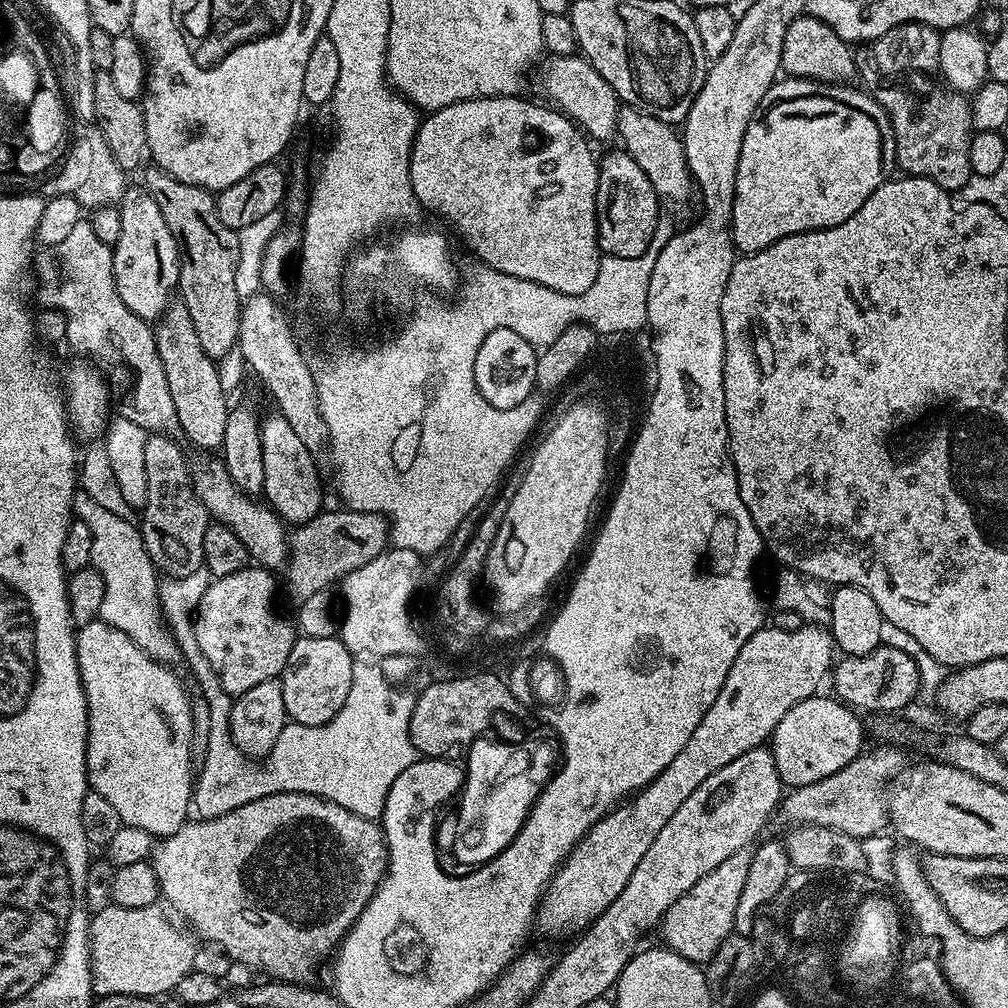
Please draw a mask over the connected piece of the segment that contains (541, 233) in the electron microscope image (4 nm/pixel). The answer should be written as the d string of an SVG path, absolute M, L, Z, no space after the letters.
M519 95L479 96L476 100L454 102L437 112L425 115L421 119L420 127L416 129L416 140L412 144L410 154L412 192L421 209L433 208L446 223L452 224L453 230L476 251L476 256L480 259L477 261L483 267L510 274L514 278L522 278L526 282L538 282L550 290L558 290L558 294L581 296L583 292L590 290L590 286L594 286L602 255L596 225L596 191L600 185L600 165L597 157L592 157L593 145L586 139L585 133L563 112L552 106L543 108L540 104L531 104L528 100L520 99Z

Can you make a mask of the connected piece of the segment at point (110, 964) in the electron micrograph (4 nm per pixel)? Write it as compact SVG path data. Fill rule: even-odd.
M112 902L91 917L88 959L92 965L92 990L97 997L160 998L163 992L175 990L178 981L193 971L197 941L183 927L180 929L175 924L177 921L165 912L160 906L130 910L123 903Z

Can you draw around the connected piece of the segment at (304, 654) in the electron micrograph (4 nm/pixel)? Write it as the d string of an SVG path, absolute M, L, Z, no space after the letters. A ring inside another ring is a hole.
M300 636L292 643L290 658L279 677L282 698L288 711L288 720L293 724L322 726L342 710L346 694L350 694L352 681L353 653L349 652L343 640L330 638L310 638Z

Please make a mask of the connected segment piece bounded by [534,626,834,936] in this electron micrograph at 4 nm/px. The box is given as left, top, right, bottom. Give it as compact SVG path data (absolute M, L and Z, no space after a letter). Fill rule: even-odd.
M765 626L760 628L749 640L742 650L738 650L738 658L734 658L734 666L730 666L730 674L726 674L726 682L722 682L722 690L718 698L706 710L702 722L690 734L690 742L686 742L683 750L670 762L668 768L664 768L646 788L641 788L631 798L625 799L619 806L611 809L608 815L601 818L592 829L588 831L587 836L583 836L577 842L576 847L564 860L563 864L552 873L552 880L548 887L544 889L544 895L540 897L539 905L536 909L534 924L537 929L541 928L548 936L560 936L563 932L576 932L593 924L599 916L622 894L630 874L634 874L634 866L650 850L650 842L658 838L658 830L666 826L666 822L694 794L694 790L710 774L722 770L722 766L727 766L729 762L734 762L742 754L750 750L761 747L771 737L772 732L786 718L786 714L798 702L806 698L817 695L820 683L825 683L830 669L833 667L832 652L834 645L832 642L832 633L827 627L809 628L803 626L798 629L790 630Z

